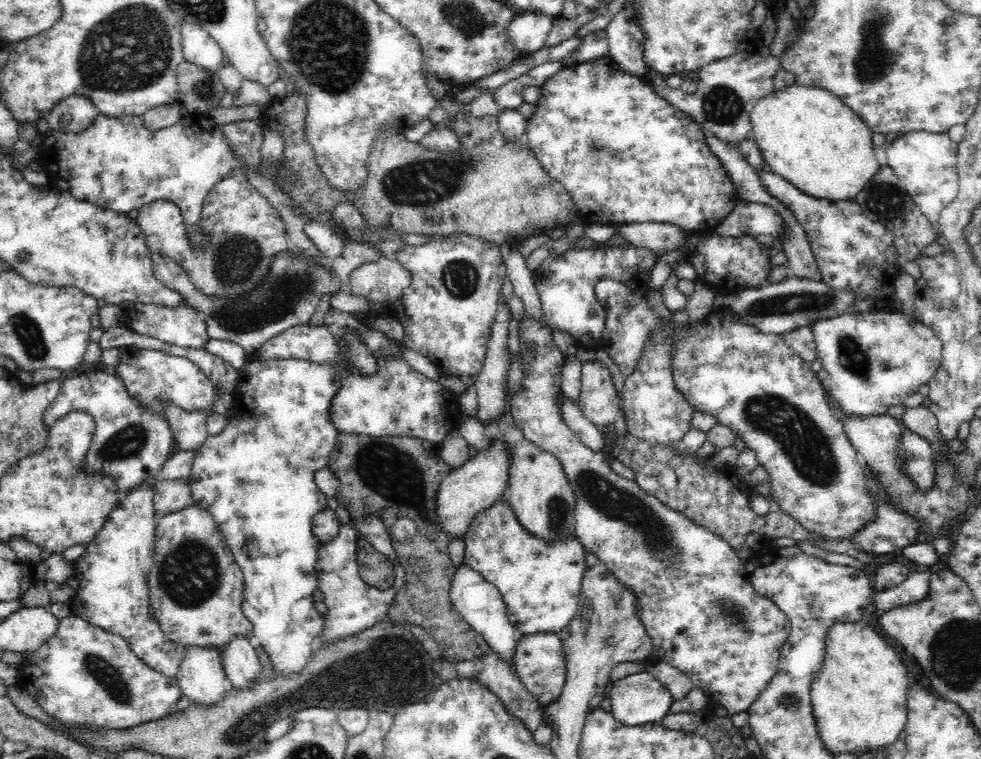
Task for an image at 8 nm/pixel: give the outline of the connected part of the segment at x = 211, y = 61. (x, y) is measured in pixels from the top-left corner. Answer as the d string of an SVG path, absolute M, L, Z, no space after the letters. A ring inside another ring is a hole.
M181 23L181 43L183 57L188 62L202 66L208 72L220 71L224 51L208 35L202 25Z

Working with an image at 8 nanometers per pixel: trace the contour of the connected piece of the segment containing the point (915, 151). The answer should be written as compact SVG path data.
M916 130L899 136L886 149L887 166L900 178L906 193L931 223L939 220L940 213L958 195L957 146L947 133L933 134L932 131Z

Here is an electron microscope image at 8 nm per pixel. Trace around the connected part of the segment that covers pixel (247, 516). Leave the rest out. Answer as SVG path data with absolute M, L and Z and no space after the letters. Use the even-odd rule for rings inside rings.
M360 326L358 330L348 327L332 328L334 341L337 343L337 358L329 360L328 363L315 363L309 359L258 359L254 355L254 360L247 360L245 365L239 370L239 382L232 392L234 395L233 409L228 414L228 420L225 423L224 430L221 430L214 436L208 435L206 440L196 450L194 462L190 474L187 476L190 483L190 496L194 505L208 510L214 517L218 530L223 534L223 538L230 549L230 553L235 558L236 563L240 565L244 573L244 594L242 611L244 617L253 625L253 638L259 643L266 653L271 656L277 672L300 672L309 656L314 651L316 638L319 637L326 628L326 619L323 614L319 614L314 607L314 598L312 594L317 589L316 567L315 564L319 557L321 547L319 538L312 533L312 522L315 514L328 508L326 505L326 495L320 492L319 486L315 481L315 474L329 466L329 458L333 447L337 444L338 431L336 431L335 421L331 418L332 398L342 388L342 382L346 380L346 374L350 372L352 362L350 353L350 338L356 336L357 340L365 346L375 357L384 358L400 358L402 350L396 345L384 332L376 329L370 329L367 326ZM290 454L300 454L302 456L302 466L300 468L290 468L288 466L288 456Z

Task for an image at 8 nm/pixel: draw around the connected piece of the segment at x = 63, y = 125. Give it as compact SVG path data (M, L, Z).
M71 94L60 99L46 114L50 130L84 131L99 113L86 95Z

